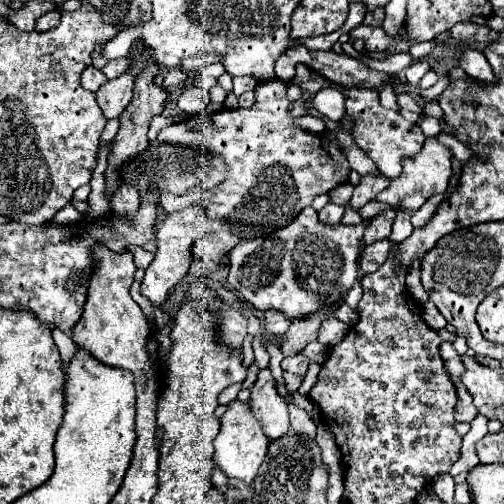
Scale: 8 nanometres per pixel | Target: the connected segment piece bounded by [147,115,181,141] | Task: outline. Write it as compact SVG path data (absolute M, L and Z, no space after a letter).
M164 115L155 116L150 123L150 127L147 133L148 140L155 141L162 128L169 126L173 122L177 123L179 121L181 121L180 115L175 116L174 120L172 117L166 117Z

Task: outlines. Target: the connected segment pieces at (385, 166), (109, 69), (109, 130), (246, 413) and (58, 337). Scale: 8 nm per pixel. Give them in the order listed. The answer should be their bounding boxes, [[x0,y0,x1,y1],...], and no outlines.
[[340,88,426,178],[102,58,130,80],[100,118,120,148],[214,400,268,484],[52,328,74,366]]

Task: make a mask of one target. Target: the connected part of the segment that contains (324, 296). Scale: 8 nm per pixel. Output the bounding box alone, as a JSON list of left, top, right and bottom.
[228,206,370,322]

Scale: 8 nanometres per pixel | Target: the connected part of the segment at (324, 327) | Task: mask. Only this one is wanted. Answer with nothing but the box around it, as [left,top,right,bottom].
[318,318,350,348]

